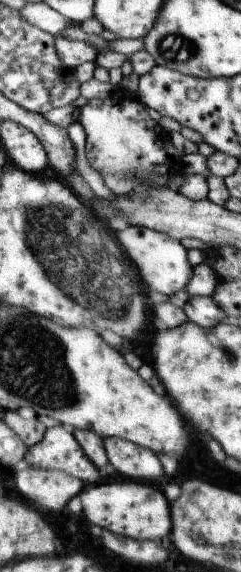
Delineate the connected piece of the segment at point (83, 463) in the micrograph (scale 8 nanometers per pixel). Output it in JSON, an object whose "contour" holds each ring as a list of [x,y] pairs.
{"contour":[[[67,425],[48,427],[44,440],[28,448],[23,465],[66,471],[86,486],[98,484],[102,478],[100,470],[78,442],[73,428]]]}

